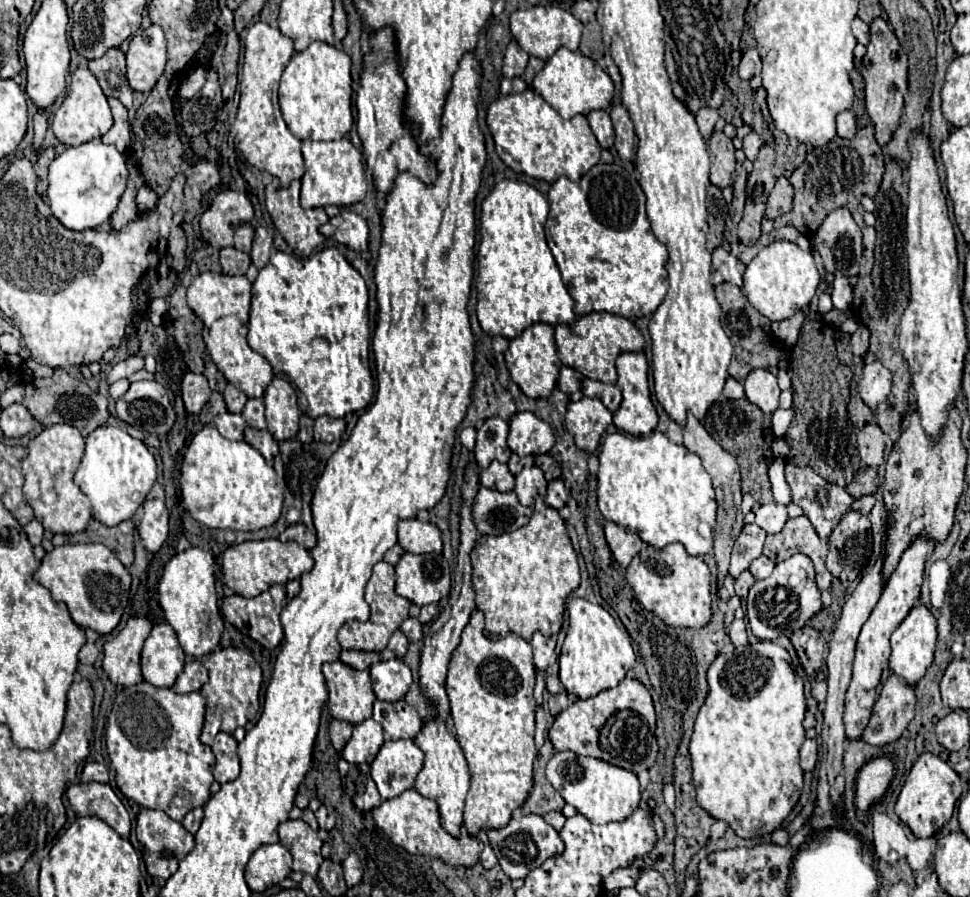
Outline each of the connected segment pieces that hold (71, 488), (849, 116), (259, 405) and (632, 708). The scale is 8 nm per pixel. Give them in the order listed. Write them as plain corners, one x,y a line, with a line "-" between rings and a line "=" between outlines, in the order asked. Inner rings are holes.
52,424
28,444
28,458
24,460
24,498
32,506
36,520
44,526
44,530
50,530
52,534
70,536
84,532
92,518
92,506
88,498
72,482
82,454
84,438
74,426
68,424
=
844,110
838,118
838,136
840,138
854,138
856,136
856,120
854,120
854,112
852,110
=
250,398
242,410
244,420
248,422
250,428
266,430
266,420
264,420
264,402
258,398
=
624,678
618,686
602,690
594,698
576,700
570,708
560,712
548,732
548,738
556,752
570,750
578,756
592,756
638,776
656,762
658,744
654,730
656,716
650,692
636,678

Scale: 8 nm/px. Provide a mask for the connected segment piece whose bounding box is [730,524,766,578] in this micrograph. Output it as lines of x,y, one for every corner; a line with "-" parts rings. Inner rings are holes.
746,524
742,528
740,536
734,542
732,560
730,560
730,574
734,578
742,570
746,570
754,558
758,558
762,554
764,538
766,538
766,532
760,526
756,526
756,524

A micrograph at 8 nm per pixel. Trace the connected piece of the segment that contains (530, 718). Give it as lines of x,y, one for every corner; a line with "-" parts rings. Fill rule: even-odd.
476,608
460,634
460,644
454,648
448,678
446,694
450,700
450,714
454,722
456,740
466,756
470,768
470,790
464,804
464,826
470,836
476,836
478,830
504,828
512,812
524,804
532,786
534,786
534,760
538,756
534,746
534,662
532,646
510,632
500,640
488,640
484,636
484,614

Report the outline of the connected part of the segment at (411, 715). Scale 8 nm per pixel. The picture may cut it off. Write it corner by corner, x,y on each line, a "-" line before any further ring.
376,700
372,718
384,728
384,740
414,738
422,728
422,720
418,712
404,700
400,702

